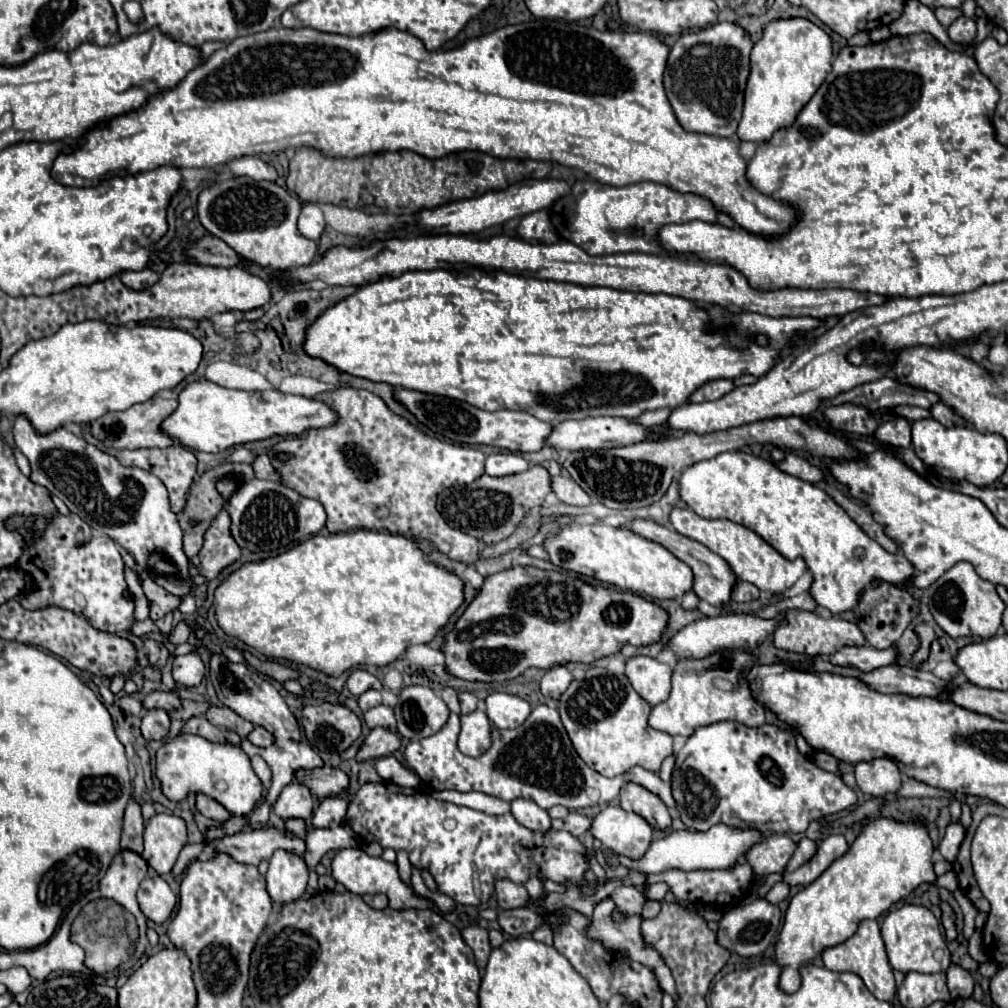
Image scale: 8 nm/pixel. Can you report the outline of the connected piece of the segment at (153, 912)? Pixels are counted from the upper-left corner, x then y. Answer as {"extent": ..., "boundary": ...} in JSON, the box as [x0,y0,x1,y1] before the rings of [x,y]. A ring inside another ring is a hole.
{"extent":[138,876,176,924],"boundary":[[[154,876],[154,878],[146,878],[140,884],[138,904],[140,904],[142,914],[148,920],[162,924],[170,918],[174,904],[176,904],[176,896],[174,896],[172,888],[160,876]]]}

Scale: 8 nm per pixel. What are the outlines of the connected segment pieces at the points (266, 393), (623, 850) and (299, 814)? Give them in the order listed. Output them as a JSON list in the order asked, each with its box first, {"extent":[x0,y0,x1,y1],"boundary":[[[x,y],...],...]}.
[{"extent":[162,380,338,452],"boundary":[[[196,380],[180,392],[178,400],[176,412],[164,420],[162,428],[168,436],[178,438],[182,446],[200,452],[222,452],[232,446],[272,436],[300,436],[308,428],[328,428],[338,420],[336,410],[328,408],[324,402],[284,394],[274,388],[246,392],[230,390],[210,380]]]},{"extent":[590,804,652,860],"boundary":[[[608,804],[606,808],[602,808],[594,818],[592,818],[592,826],[590,832],[594,838],[598,838],[602,842],[602,846],[618,856],[628,856],[630,860],[640,860],[644,856],[644,852],[650,846],[652,840],[652,828],[650,824],[640,818],[634,812],[624,812],[620,806],[612,806]]]},{"extent":[274,782,314,820],"boundary":[[[300,782],[288,784],[280,792],[280,796],[274,804],[274,812],[284,820],[288,820],[288,818],[310,818],[312,808],[314,808],[312,792],[308,792],[308,788],[304,788],[304,784],[300,784]]]}]

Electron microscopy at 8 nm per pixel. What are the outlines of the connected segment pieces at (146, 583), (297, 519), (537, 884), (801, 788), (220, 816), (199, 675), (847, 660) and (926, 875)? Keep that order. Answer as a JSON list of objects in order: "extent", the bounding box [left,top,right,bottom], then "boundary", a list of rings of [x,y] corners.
[{"extent":[142,578,180,620],"boundary":[[[144,578],[142,580],[142,588],[144,588],[144,594],[148,598],[148,604],[150,604],[150,618],[152,620],[158,620],[162,616],[166,616],[168,612],[176,610],[180,600],[176,596],[172,596],[170,592],[166,592],[162,586],[158,586],[152,578]]]},{"extent":[228,478,326,552],"boundary":[[[258,478],[246,482],[232,494],[228,502],[228,514],[232,518],[232,538],[240,548],[248,548],[250,552],[276,552],[280,548],[294,548],[298,542],[318,534],[326,524],[326,512],[318,500],[304,498],[284,484]]]},{"extent":[524,876,542,898],"boundary":[[[530,876],[530,878],[524,882],[524,888],[528,890],[528,894],[530,894],[532,898],[542,896],[542,880],[536,878],[536,876]]]},{"extent":[672,720,858,834],"boundary":[[[728,720],[700,726],[686,738],[686,744],[674,756],[676,770],[672,774],[672,796],[676,800],[676,812],[682,824],[694,832],[708,832],[716,824],[726,824],[730,828],[758,830],[762,834],[798,834],[804,832],[812,820],[838,814],[858,802],[856,792],[846,786],[840,776],[822,770],[812,758],[798,752],[792,730],[774,724],[748,728]]]},{"extent":[196,794,230,822],"boundary":[[[198,794],[196,796],[196,810],[200,814],[204,814],[206,818],[214,820],[214,822],[226,822],[226,820],[230,820],[230,812],[222,804],[218,804],[214,798],[206,796],[206,794]]]},{"extent":[172,652,206,688],"boundary":[[[196,652],[174,658],[172,674],[174,674],[174,680],[180,686],[188,686],[188,688],[198,686],[204,678],[204,672],[206,672],[206,666],[204,666],[202,658]]]},{"extent":[828,646,896,672],"boundary":[[[844,646],[838,652],[830,654],[828,660],[836,666],[850,666],[850,668],[860,668],[860,672],[872,672],[872,668],[882,668],[888,664],[894,664],[896,660],[896,650],[874,650],[870,646]]]},{"extent":[776,818,936,992],"boundary":[[[872,818],[862,832],[856,836],[854,844],[850,850],[834,860],[828,870],[816,878],[812,884],[802,888],[792,900],[786,910],[784,926],[778,936],[776,944],[776,962],[782,966],[782,976],[780,976],[780,988],[784,992],[796,992],[800,986],[800,974],[798,968],[806,962],[812,962],[824,948],[836,946],[844,940],[848,940],[854,930],[858,928],[860,920],[866,918],[880,918],[892,904],[908,896],[912,890],[916,890],[920,884],[932,884],[936,880],[934,874],[934,864],[932,864],[932,852],[934,844],[932,838],[926,830],[926,826],[918,820],[912,822],[898,822],[894,818]]]}]

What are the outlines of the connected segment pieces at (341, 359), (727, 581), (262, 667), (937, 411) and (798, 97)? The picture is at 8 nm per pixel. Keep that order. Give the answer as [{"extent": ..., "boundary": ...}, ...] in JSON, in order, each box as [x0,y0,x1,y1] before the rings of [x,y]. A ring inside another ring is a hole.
[{"extent":[304,268,820,424],"boundary":[[[462,268],[462,270],[412,270],[404,272],[400,276],[382,276],[380,280],[372,284],[360,286],[354,294],[348,298],[340,300],[332,308],[324,310],[310,326],[304,338],[304,352],[310,358],[320,358],[322,362],[334,366],[338,372],[366,378],[372,382],[386,382],[396,388],[408,388],[408,390],[418,390],[418,392],[428,392],[428,394],[438,394],[438,396],[448,396],[454,400],[468,402],[476,408],[482,410],[524,410],[538,420],[550,422],[550,424],[560,424],[564,420],[572,418],[588,418],[588,416],[624,416],[624,418],[638,418],[646,410],[658,410],[658,408],[674,408],[680,406],[682,402],[688,400],[688,396],[702,386],[704,382],[716,380],[716,378],[738,378],[742,374],[752,374],[756,378],[764,376],[774,364],[776,364],[776,354],[778,350],[786,344],[786,340],[802,330],[810,332],[816,326],[820,326],[820,320],[812,318],[770,318],[770,316],[756,316],[752,312],[742,312],[742,314],[728,314],[722,308],[710,308],[702,310],[694,302],[678,298],[678,296],[668,296],[668,294],[634,294],[634,292],[622,292],[614,288],[600,288],[600,286],[576,286],[576,284],[566,284],[566,282],[552,282],[552,280],[538,280],[538,278],[528,278],[528,276],[516,276],[508,272],[480,272],[480,268]],[[712,320],[714,324],[724,324],[728,320],[734,322],[734,330],[726,332],[716,332],[716,334],[706,334],[704,324]],[[756,332],[762,332],[770,338],[770,346],[762,348],[758,344],[752,344],[752,336]],[[614,374],[614,382],[596,382],[596,378]]]},{"extent":[630,520,736,606],"boundary":[[[634,520],[634,522],[630,524],[630,530],[634,530],[636,534],[640,534],[640,536],[652,540],[652,542],[662,544],[662,546],[668,548],[678,560],[682,560],[684,564],[688,564],[688,566],[692,568],[692,572],[694,572],[694,586],[692,586],[692,590],[696,592],[696,596],[698,596],[700,600],[706,600],[706,602],[712,604],[712,606],[722,606],[722,604],[726,604],[726,602],[730,600],[730,592],[732,592],[732,586],[734,586],[734,582],[736,582],[736,576],[732,574],[732,570],[728,568],[728,564],[726,564],[718,554],[710,552],[710,550],[708,550],[706,546],[702,546],[700,542],[690,540],[690,538],[678,534],[676,530],[668,530],[668,528],[664,528],[664,526],[660,526],[660,524],[654,524],[654,522],[650,522],[650,520]]]},{"extent":[242,652,298,682],"boundary":[[[242,652],[242,654],[244,654],[244,658],[248,660],[248,664],[250,664],[254,670],[258,670],[260,674],[266,674],[266,676],[278,680],[278,682],[284,682],[284,680],[290,680],[290,678],[296,678],[296,676],[298,676],[296,670],[280,664],[278,660],[262,660],[262,658],[252,656],[250,652]]]},{"extent":[930,402,966,428],"boundary":[[[942,402],[932,404],[930,414],[932,414],[932,418],[934,418],[934,420],[938,420],[940,424],[944,424],[946,428],[950,428],[950,426],[966,426],[966,422],[964,422],[958,414],[954,414],[948,406],[944,406]]]},{"extent":[738,18,832,144],"boundary":[[[804,18],[770,22],[764,28],[762,40],[758,40],[752,48],[752,70],[744,94],[744,112],[738,124],[738,138],[744,142],[762,144],[764,140],[768,140],[768,136],[772,136],[772,132],[788,128],[788,124],[796,120],[796,112],[800,112],[800,108],[808,104],[808,100],[816,94],[816,88],[820,88],[830,70],[832,70],[832,40],[822,28]]]}]

